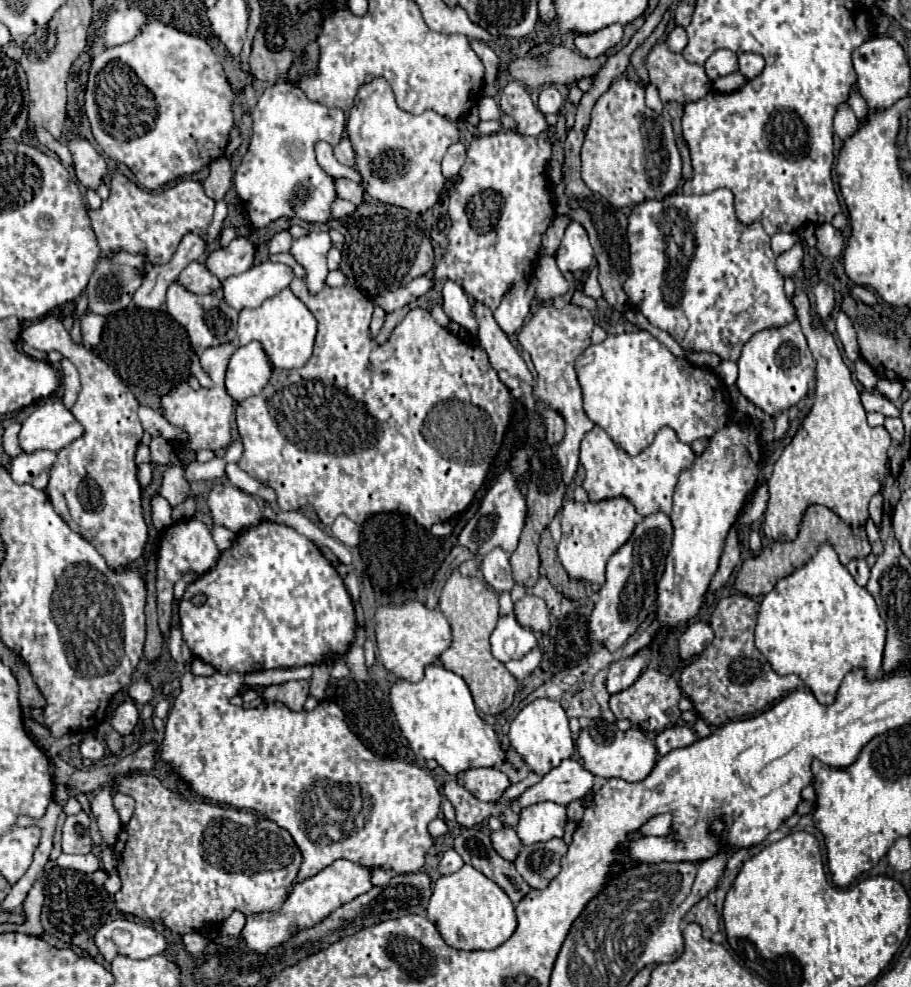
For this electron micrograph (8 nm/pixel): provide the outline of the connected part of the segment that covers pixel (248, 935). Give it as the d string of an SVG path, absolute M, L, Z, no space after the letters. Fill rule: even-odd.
M334 860L334 864L326 866L316 876L296 884L284 902L284 906L278 912L264 912L254 914L246 918L246 926L242 930L242 940L248 948L254 948L256 952L270 952L270 948L278 948L282 940L290 940L294 932L300 932L302 928L312 928L314 924L320 924L330 912L340 908L342 904L354 900L356 896L368 892L372 888L370 882L370 870L362 868L350 860Z

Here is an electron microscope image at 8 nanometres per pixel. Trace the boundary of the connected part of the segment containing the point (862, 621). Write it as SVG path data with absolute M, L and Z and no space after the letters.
M824 542L818 552L790 576L780 578L772 592L760 604L756 622L756 648L768 658L776 674L796 674L812 690L820 704L832 704L836 690L848 670L862 666L870 678L882 670L882 652L886 640L886 624L880 618L876 600L870 592L854 582L848 568L840 564L830 542Z

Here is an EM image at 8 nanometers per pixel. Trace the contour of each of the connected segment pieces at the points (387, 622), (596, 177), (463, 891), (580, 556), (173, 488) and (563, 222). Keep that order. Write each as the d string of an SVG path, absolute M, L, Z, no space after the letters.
M410 600L402 606L384 606L376 612L376 642L384 668L398 680L418 682L426 666L434 664L440 654L450 648L450 624L440 610L428 610L424 604Z
M628 78L612 82L598 98L582 144L582 180L616 208L642 200L664 200L674 194L682 176L682 162L670 120L646 106L644 88Z
M464 864L458 872L440 876L434 882L426 914L444 942L458 950L492 950L504 944L518 926L512 900L494 880L486 878L472 864Z
M612 498L602 502L576 502L566 500L560 512L562 540L558 544L558 560L572 580L586 580L590 584L604 582L604 570L608 558L626 544L642 516L626 498Z
M170 466L164 474L160 496L168 500L168 504L174 508L180 502L184 502L184 496L188 496L188 482L184 480L184 470L180 466Z
M556 216L552 220L550 228L542 236L542 250L540 250L542 254L554 256L554 252L558 250L558 244L562 242L562 236L564 236L564 232L566 232L566 228L568 228L570 222L572 220L566 220L566 216Z

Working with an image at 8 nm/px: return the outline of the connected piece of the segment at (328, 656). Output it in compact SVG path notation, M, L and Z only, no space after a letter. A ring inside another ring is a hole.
M260 520L242 530L234 544L220 552L216 566L188 584L184 600L180 602L180 622L182 636L192 654L224 674L248 674L332 662L332 654L346 654L350 650L358 628L352 598L332 562L310 538L298 534L290 526L270 520ZM194 594L206 594L208 600L202 608L190 602Z

